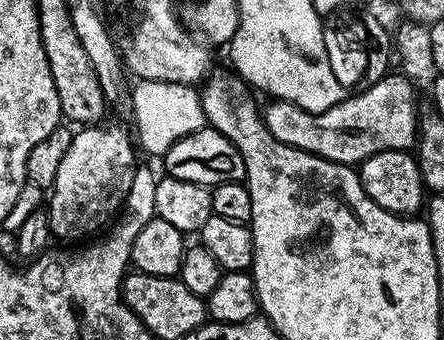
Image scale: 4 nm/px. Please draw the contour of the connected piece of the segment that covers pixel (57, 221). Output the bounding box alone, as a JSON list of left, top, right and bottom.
[47,124,138,242]

